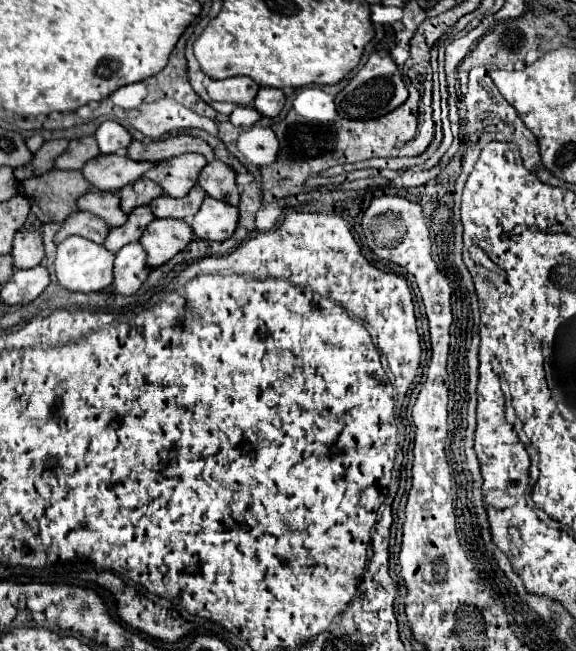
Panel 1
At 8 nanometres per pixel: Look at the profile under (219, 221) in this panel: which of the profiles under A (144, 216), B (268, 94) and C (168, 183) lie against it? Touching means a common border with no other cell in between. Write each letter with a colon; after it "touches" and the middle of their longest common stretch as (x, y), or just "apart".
A: apart
B: apart
C: apart

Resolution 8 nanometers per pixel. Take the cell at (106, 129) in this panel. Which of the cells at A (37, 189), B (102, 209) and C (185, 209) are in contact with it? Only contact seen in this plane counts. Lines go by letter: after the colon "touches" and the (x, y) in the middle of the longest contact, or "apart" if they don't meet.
A: apart
B: apart
C: apart

